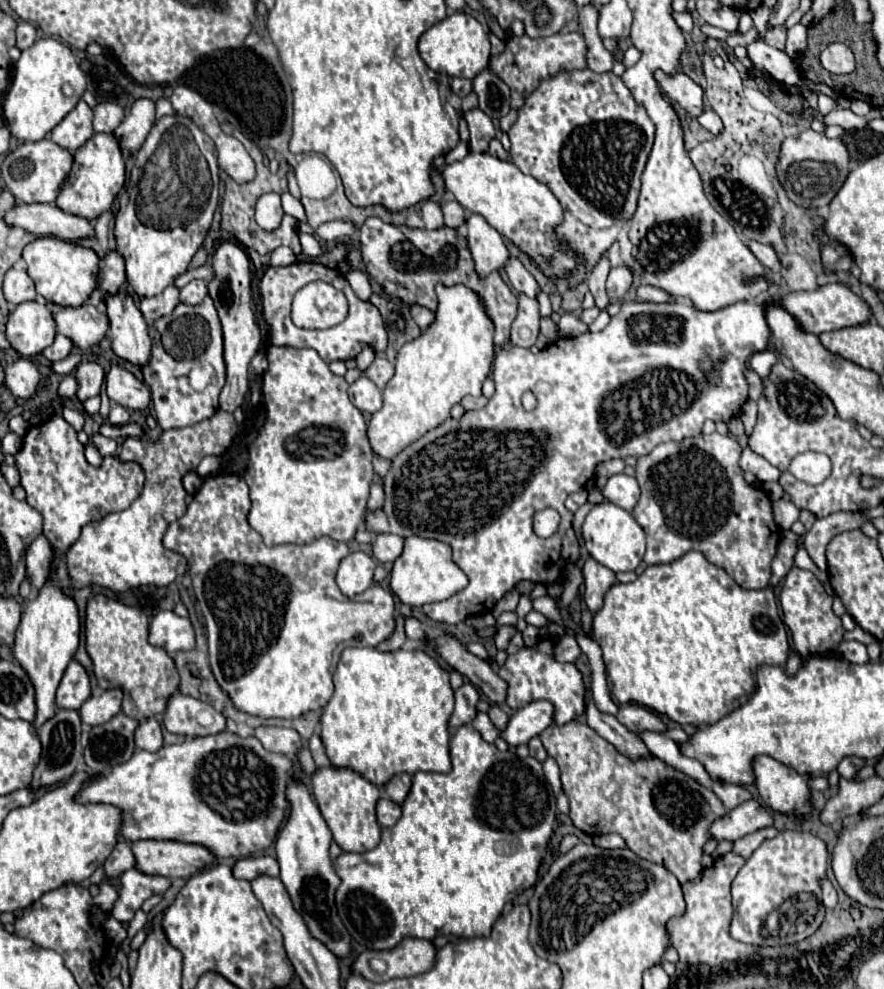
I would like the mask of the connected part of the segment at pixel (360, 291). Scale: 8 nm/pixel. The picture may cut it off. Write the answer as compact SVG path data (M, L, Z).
M355 270L355 272L349 272L345 278L347 278L347 282L351 284L353 292L355 292L361 300L369 300L369 296L371 296L371 284L369 284L367 274Z

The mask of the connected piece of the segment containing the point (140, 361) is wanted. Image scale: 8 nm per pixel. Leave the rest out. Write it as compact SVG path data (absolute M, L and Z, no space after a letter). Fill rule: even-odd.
M119 292L115 298L107 298L107 318L109 318L109 338L113 352L131 362L133 366L145 366L151 358L151 338L147 334L147 322L143 314L139 314L139 308L131 294Z

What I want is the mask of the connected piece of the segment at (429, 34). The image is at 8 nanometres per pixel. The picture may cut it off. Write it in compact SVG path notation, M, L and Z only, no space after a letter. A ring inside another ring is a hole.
M455 12L453 16L447 16L445 20L431 26L421 36L419 54L425 60L425 64L439 74L447 74L451 78L459 76L459 78L473 80L483 68L487 68L491 58L491 44L485 28L473 16Z

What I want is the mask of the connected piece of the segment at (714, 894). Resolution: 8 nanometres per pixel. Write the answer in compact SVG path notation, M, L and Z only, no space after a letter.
M727 852L725 856L717 858L713 866L705 868L701 876L695 882L683 884L683 896L685 896L685 912L679 918L671 918L667 922L667 932L679 932L677 940L669 936L673 946L679 952L679 960L687 964L721 964L725 960L739 960L753 954L753 946L747 946L743 942L735 942L727 934L727 922L731 920L733 906L731 906L731 880L737 876L739 868L745 864L745 858L735 856L733 852Z

